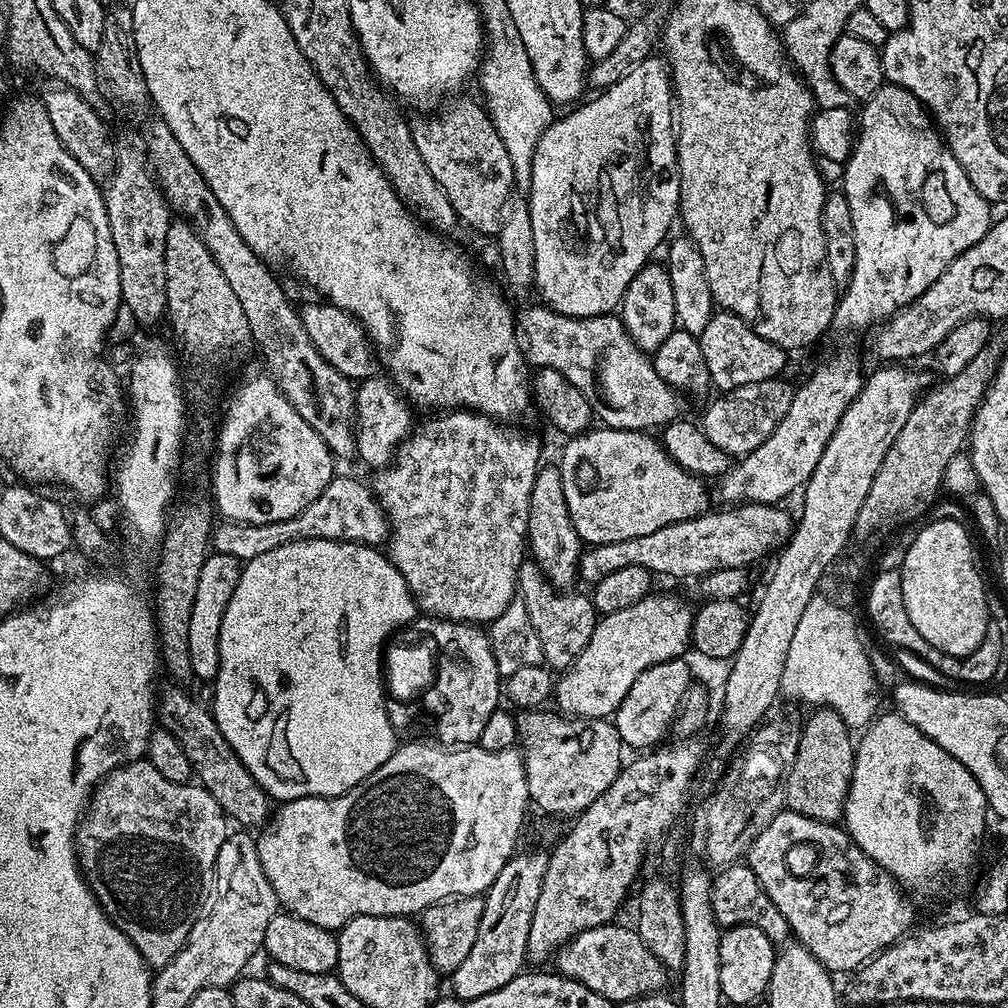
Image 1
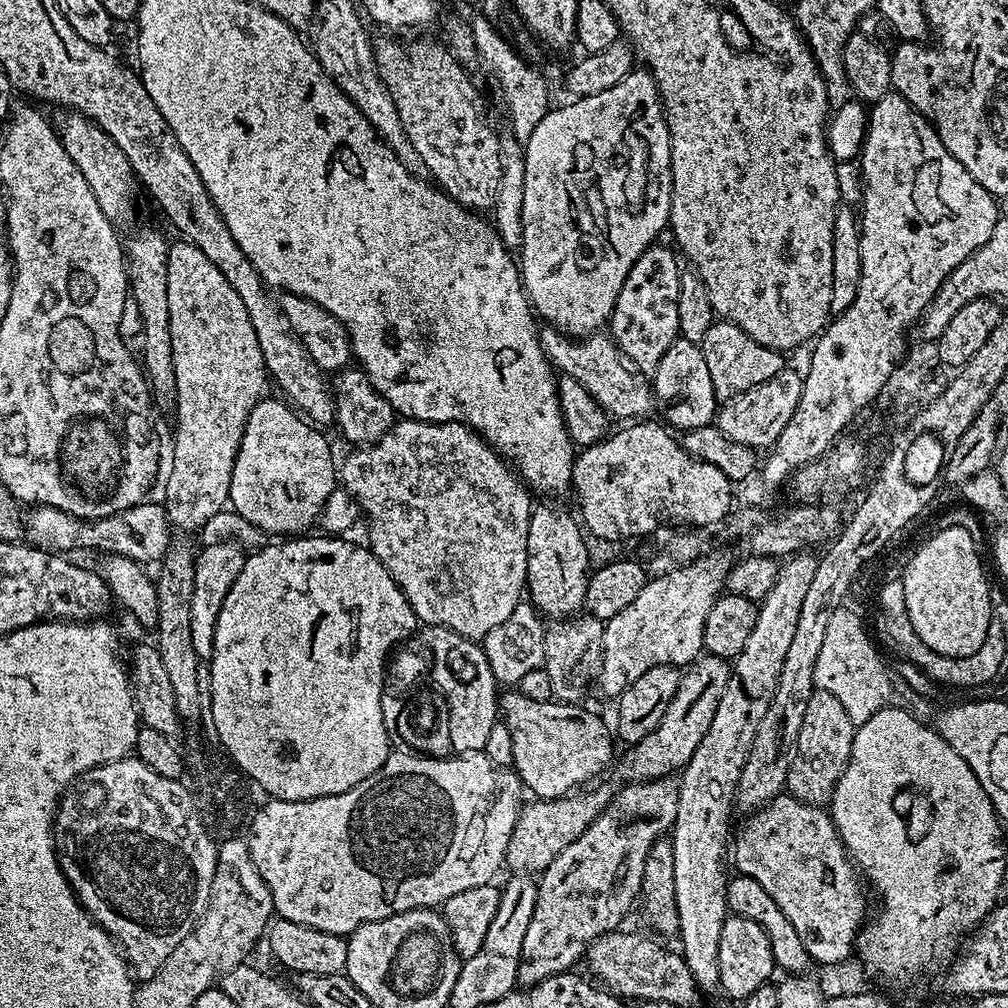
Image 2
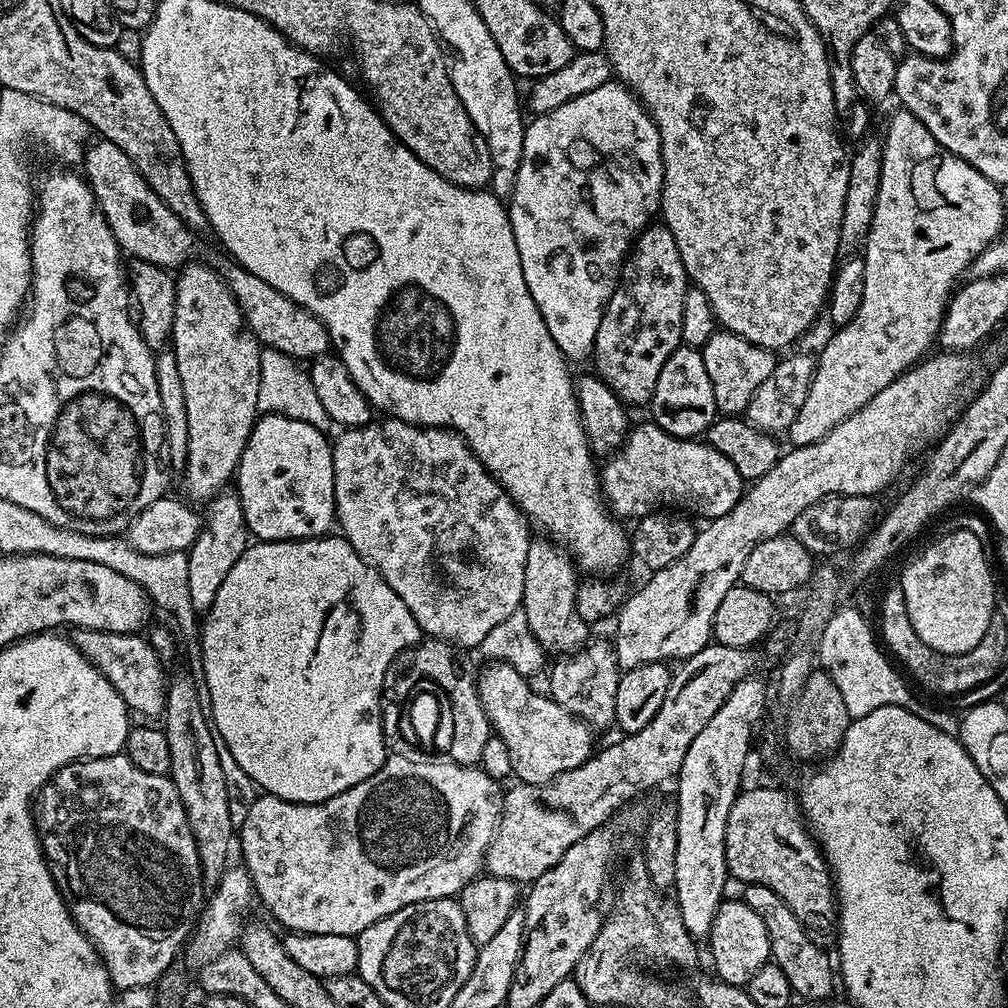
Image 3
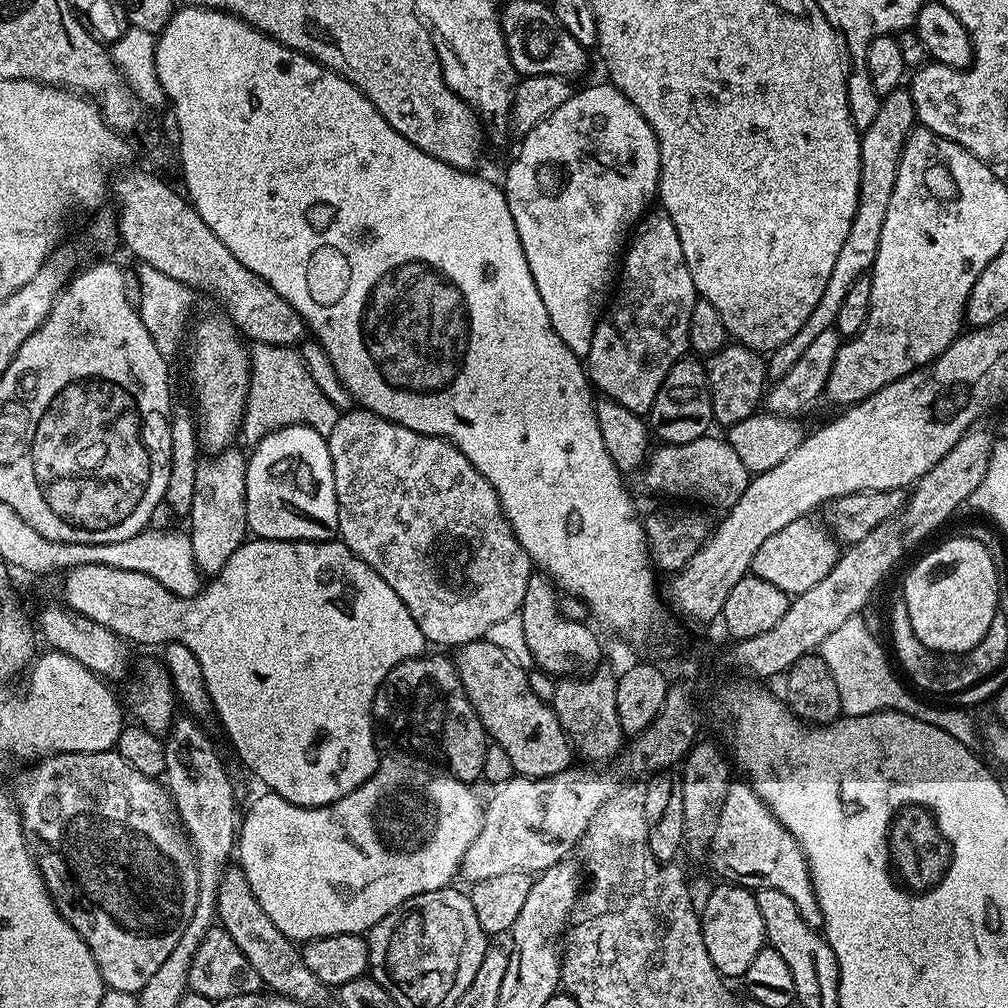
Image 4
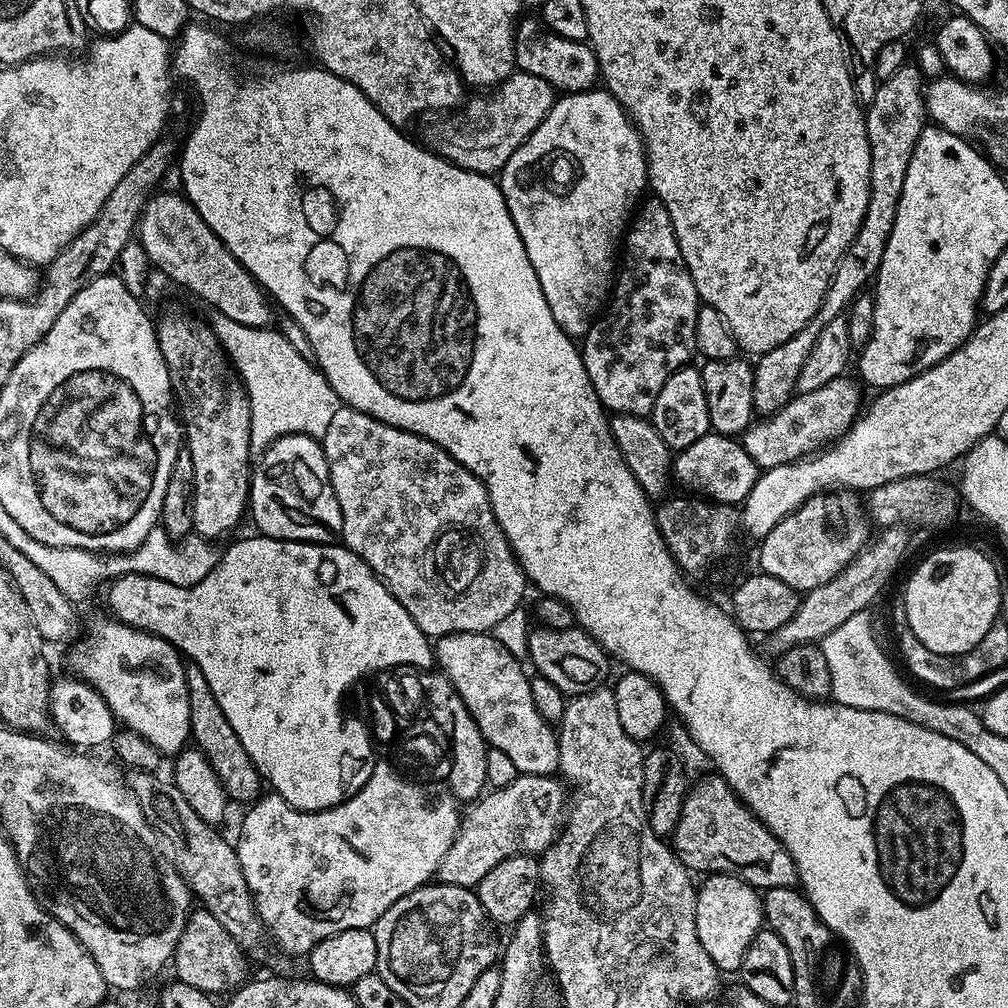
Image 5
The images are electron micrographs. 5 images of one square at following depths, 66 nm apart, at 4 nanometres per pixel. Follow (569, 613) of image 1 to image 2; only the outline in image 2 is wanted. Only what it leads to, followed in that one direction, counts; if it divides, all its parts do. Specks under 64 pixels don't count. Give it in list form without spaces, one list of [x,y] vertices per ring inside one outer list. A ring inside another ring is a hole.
[[[577,614],[549,623],[544,633],[545,658],[543,667],[550,674],[552,695],[560,702],[576,702],[581,698],[584,687],[593,683],[600,670],[602,658],[602,638],[605,621],[587,614]]]

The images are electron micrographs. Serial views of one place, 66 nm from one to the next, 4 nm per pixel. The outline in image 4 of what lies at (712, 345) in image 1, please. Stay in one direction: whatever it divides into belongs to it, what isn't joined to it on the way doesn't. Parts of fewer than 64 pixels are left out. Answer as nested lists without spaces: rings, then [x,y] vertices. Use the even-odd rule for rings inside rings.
[[[729,342],[722,350],[707,357],[703,361],[703,366],[710,390],[712,418],[717,425],[737,424],[756,415],[765,399],[766,385],[770,380],[766,360],[761,353],[754,351],[753,348],[747,348],[742,343]]]

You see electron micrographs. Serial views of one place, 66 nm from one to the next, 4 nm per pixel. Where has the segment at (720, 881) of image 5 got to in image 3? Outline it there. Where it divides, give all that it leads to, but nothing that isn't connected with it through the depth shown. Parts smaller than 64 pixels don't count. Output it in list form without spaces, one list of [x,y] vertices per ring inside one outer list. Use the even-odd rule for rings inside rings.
[[[725,898],[720,901],[714,914],[712,932],[706,938],[706,944],[712,947],[712,964],[716,967],[715,975],[728,984],[746,986],[763,964],[770,960],[770,942],[766,926],[742,898]]]

